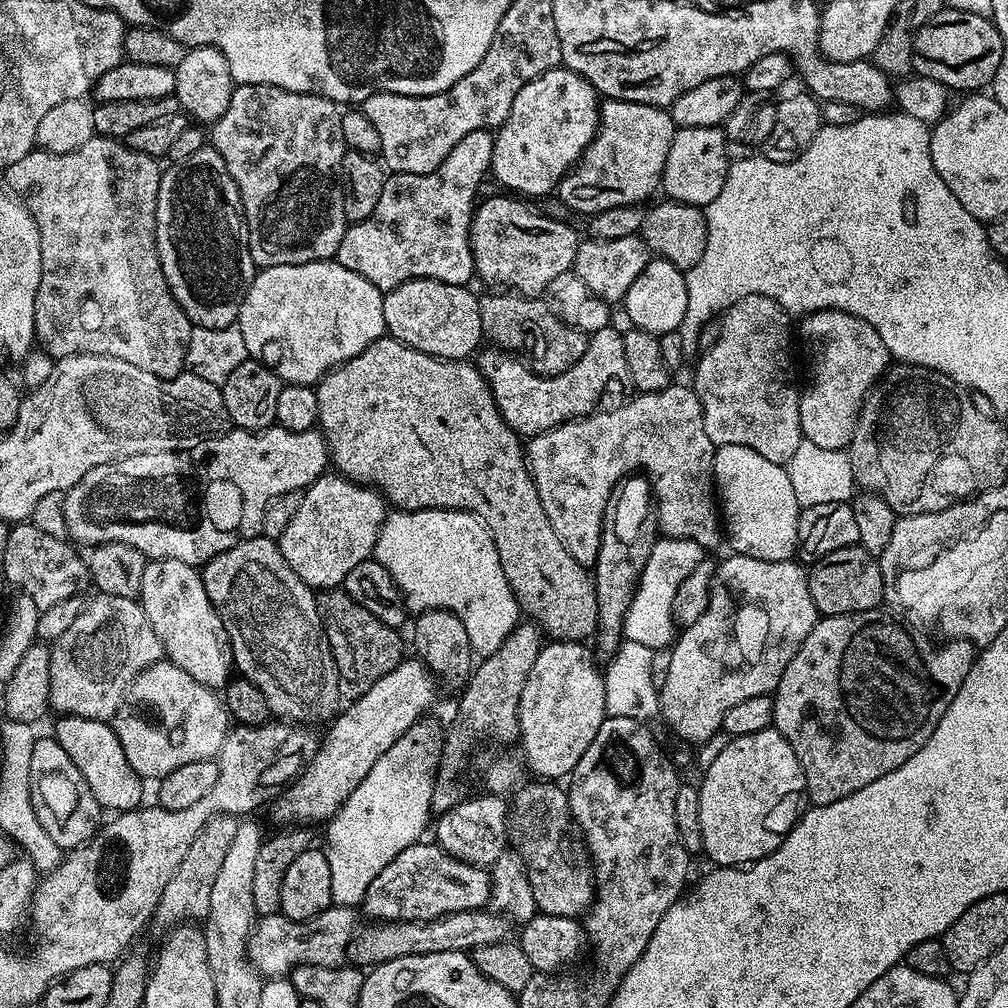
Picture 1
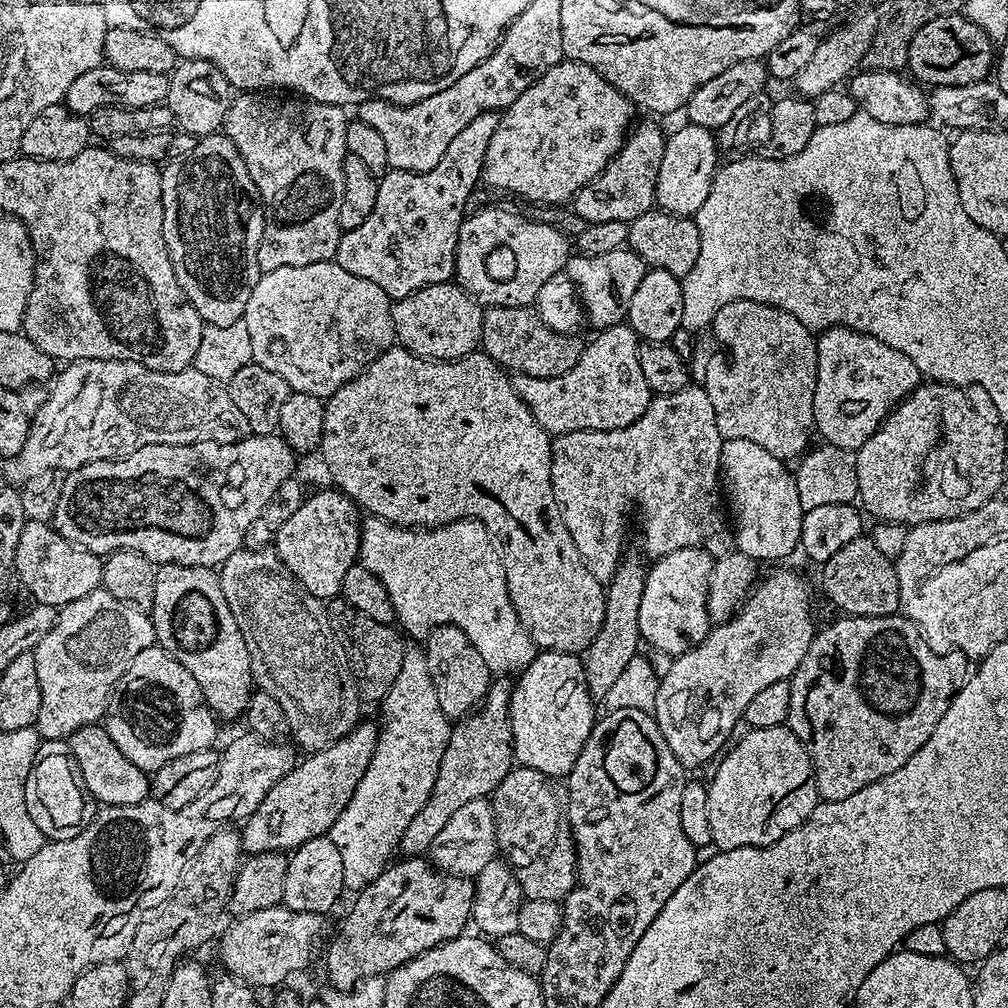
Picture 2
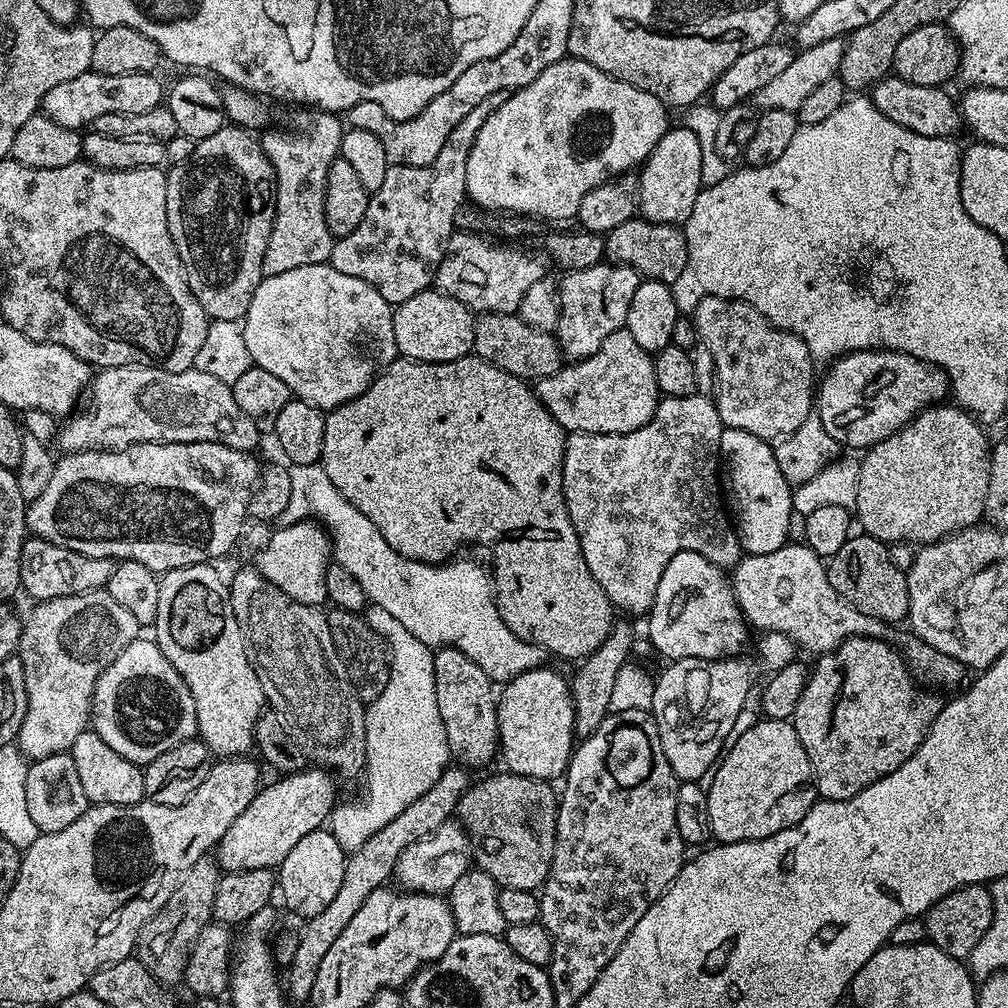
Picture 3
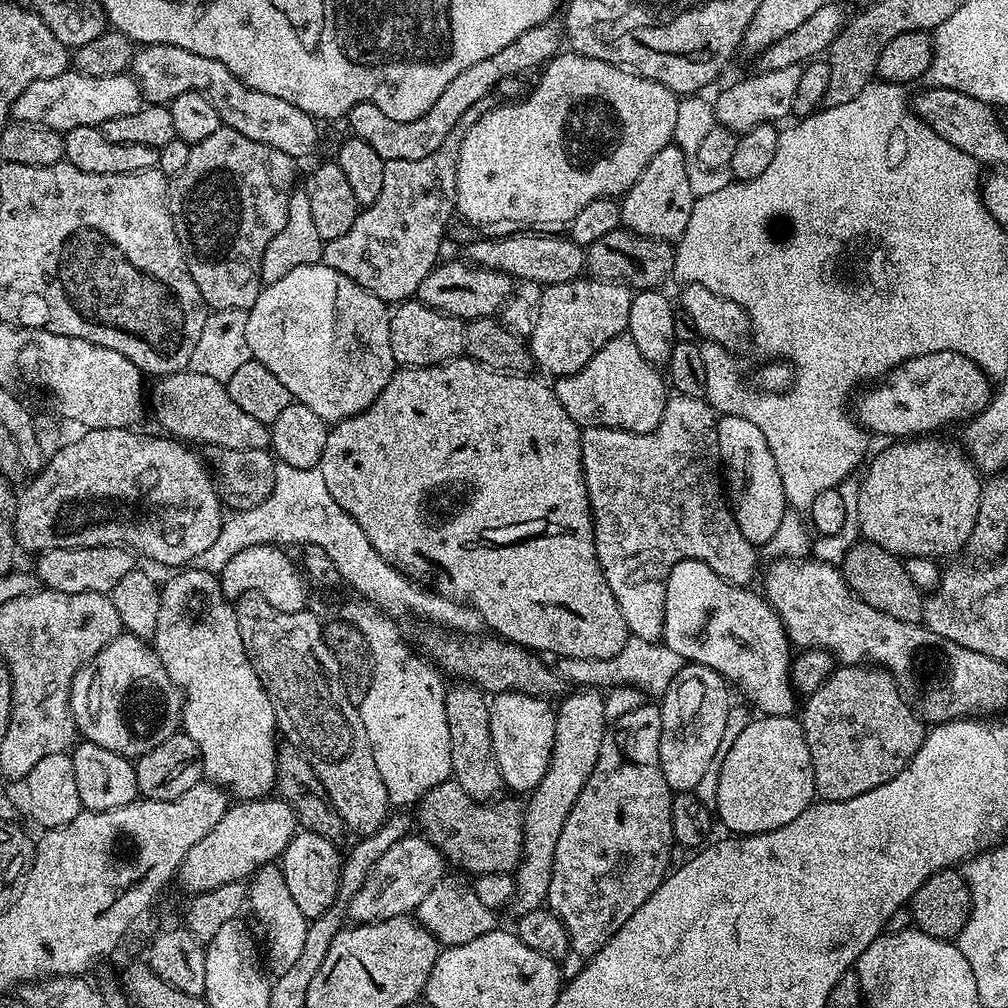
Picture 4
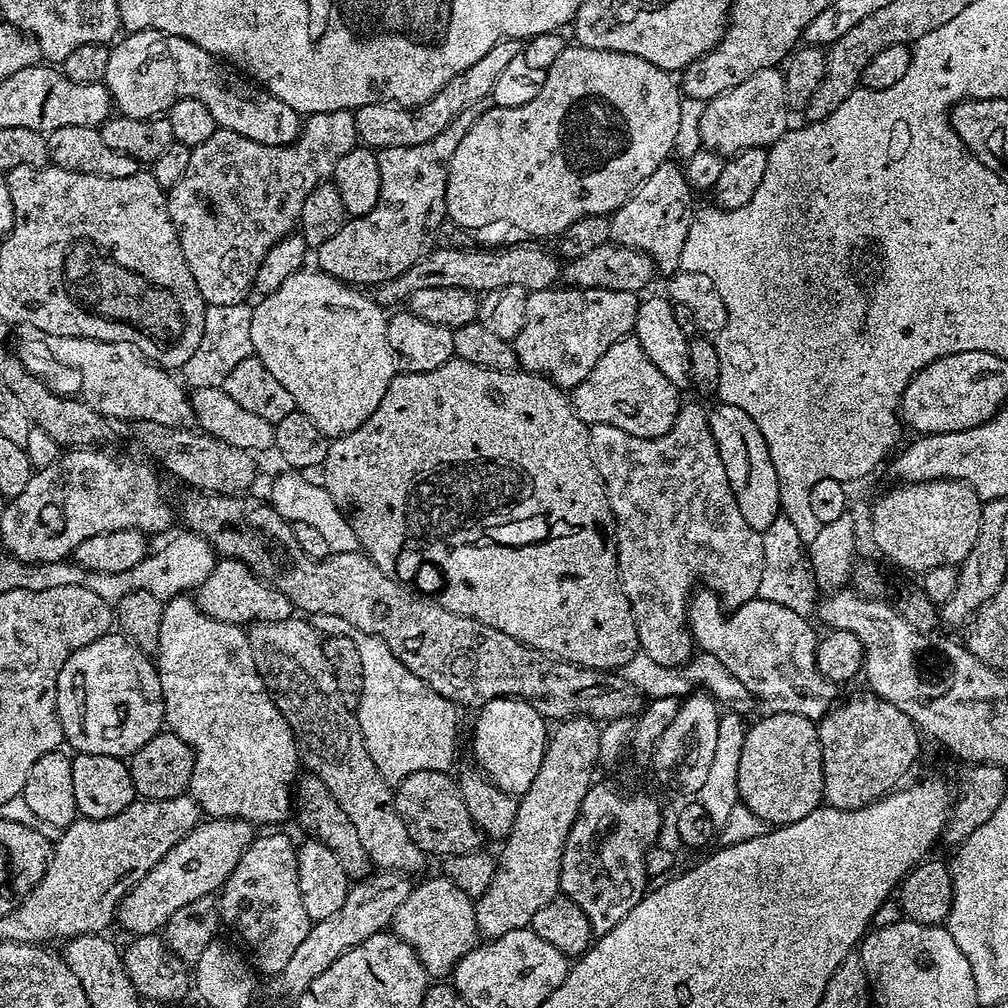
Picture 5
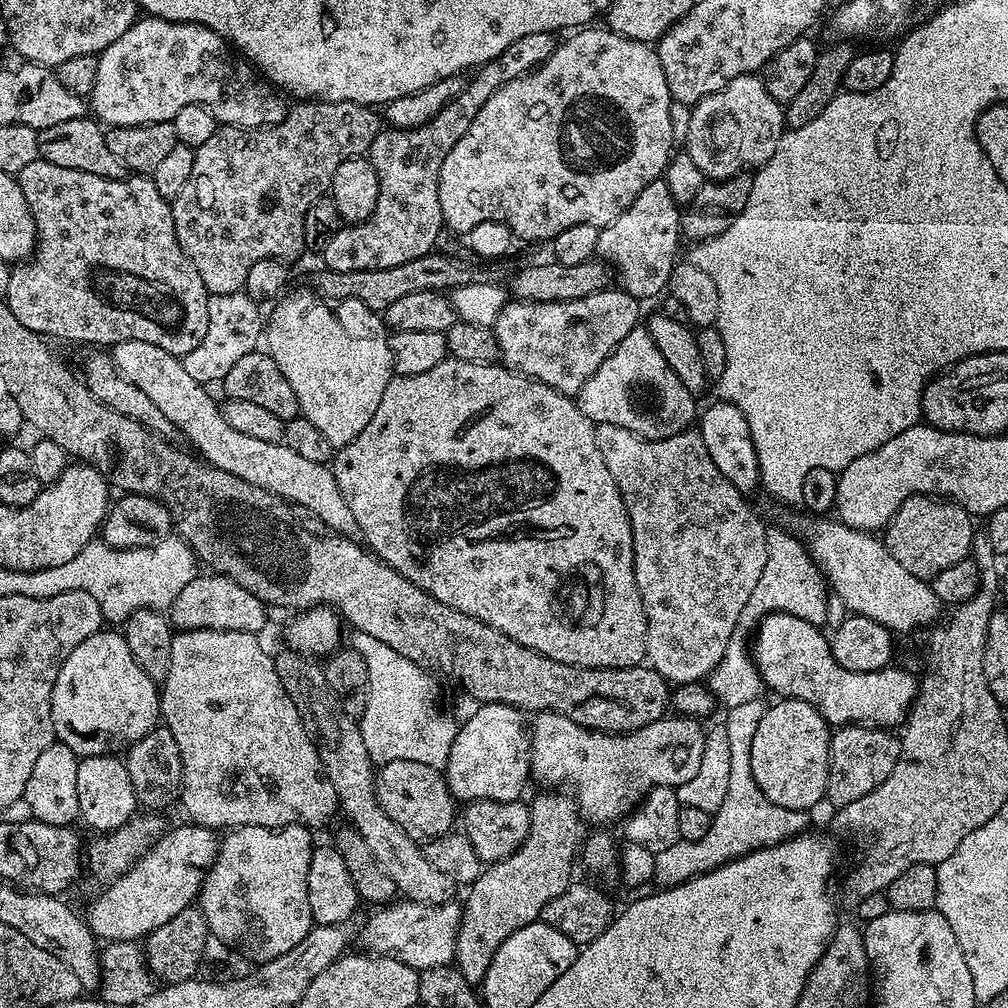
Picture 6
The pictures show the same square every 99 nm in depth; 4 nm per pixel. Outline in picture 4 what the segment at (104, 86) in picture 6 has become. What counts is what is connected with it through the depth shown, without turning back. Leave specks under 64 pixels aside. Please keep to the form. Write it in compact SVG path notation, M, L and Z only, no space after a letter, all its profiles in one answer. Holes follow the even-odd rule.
M146 44L135 49L130 72L139 82L140 93L147 103L171 105L178 94L200 92L218 110L223 127L238 130L238 134L246 134L254 142L274 146L282 154L303 158L315 150L320 140L321 125L316 117L298 110L286 98L274 98L274 94L246 86L214 58L169 44Z

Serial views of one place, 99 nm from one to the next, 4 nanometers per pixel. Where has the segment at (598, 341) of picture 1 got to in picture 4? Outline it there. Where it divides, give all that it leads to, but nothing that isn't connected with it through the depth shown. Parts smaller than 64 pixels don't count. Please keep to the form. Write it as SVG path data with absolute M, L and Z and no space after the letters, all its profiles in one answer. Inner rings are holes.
M625 334L606 342L606 346L602 346L602 350L598 350L598 354L594 354L594 358L590 358L582 370L559 377L555 381L554 391L566 414L570 414L572 421L581 429L620 428L623 432L652 432L662 422L662 414L670 399L665 377L661 373L660 377L656 372L659 372L657 365L646 362L646 358L638 354L638 346L634 346L631 338Z

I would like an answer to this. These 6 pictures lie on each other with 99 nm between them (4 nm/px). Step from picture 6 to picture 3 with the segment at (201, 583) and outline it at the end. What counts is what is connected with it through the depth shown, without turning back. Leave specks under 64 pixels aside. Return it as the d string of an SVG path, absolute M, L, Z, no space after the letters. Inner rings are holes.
M297 520L284 527L288 528L278 529L265 542L264 549L256 556L254 567L257 572L262 574L264 580L268 580L274 586L278 586L282 590L282 594L286 594L289 600L293 600L299 604L323 605L328 599L326 592L326 574L330 561L333 559L331 539L327 531L319 523L310 520Z

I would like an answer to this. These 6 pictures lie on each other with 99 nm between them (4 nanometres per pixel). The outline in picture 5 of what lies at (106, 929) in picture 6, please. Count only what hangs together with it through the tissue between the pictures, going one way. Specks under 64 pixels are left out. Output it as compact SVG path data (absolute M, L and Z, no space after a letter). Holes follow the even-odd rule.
M205 819L196 825L182 842L178 842L138 882L120 903L118 924L126 931L132 932L133 937L151 936L159 933L169 918L182 910L182 906L194 902L194 898L202 898L219 893L225 882L234 874L234 866L242 858L242 854L251 846L254 839L253 825L245 820L213 820Z

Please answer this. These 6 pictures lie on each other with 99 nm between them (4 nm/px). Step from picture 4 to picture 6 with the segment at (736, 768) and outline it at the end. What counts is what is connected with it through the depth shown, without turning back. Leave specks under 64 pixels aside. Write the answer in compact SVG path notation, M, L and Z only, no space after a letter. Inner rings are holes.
M780 698L769 703L751 743L750 765L762 794L778 806L812 810L828 791L830 725L810 702Z

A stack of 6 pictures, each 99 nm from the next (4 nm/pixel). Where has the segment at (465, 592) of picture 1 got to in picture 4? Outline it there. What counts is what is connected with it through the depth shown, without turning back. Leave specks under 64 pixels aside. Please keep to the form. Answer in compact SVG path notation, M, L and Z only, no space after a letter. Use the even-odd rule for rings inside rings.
M277 463L274 490L270 498L245 512L233 511L225 515L224 527L220 529L210 550L202 550L198 566L207 572L219 574L226 562L230 562L230 558L238 554L238 550L259 544L322 546L340 571L343 581L358 591L355 593L381 609L413 612L424 620L441 624L444 627L441 629L451 630L456 634L472 634L481 627L480 615L473 608L417 586L395 564L386 562L382 554L378 554L378 550L370 546L370 538L362 534L362 526L358 526L358 522L354 522L354 518L350 518L350 514L346 514L346 510L342 510L342 506L338 506L334 498L330 498L330 490L326 490L326 478L322 478L319 467L299 468Z

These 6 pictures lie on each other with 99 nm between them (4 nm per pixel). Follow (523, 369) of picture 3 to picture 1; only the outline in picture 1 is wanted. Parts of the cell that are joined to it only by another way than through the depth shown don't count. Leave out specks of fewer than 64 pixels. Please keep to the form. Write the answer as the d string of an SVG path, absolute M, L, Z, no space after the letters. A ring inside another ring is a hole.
M492 290L489 296L481 295L480 317L482 318L482 330L495 347L503 348L505 352L511 352L517 360L520 360L529 370L540 376L557 376L570 366L574 366L582 358L582 354L588 349L589 337L576 328L571 328L567 322L556 315L551 303L540 298L521 296L512 290Z

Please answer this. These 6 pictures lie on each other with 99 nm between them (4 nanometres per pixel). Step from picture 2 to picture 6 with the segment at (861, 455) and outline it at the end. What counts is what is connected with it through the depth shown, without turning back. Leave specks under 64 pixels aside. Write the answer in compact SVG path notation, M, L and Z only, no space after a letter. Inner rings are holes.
M911 496L902 502L896 511L896 516L883 529L884 544L914 574L923 580L932 581L935 576L942 574L954 562L969 559L972 551L974 531L972 532L973 517L960 504L934 496Z

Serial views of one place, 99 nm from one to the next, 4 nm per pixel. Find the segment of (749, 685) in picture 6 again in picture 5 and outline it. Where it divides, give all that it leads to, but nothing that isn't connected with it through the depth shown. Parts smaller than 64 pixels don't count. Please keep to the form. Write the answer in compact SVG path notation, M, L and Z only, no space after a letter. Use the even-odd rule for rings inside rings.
M782 514L776 516L774 522L770 522L770 526L766 526L762 533L762 582L758 582L758 597L766 602L778 602L778 606L786 606L794 610L794 614L805 618L811 617L811 612L813 615L818 604L818 589L808 561L808 549L802 538L798 538L798 529L790 523L790 518ZM639 651L626 666L620 669L620 674L631 685L634 685L641 695L649 699L658 697L683 698L693 690L703 690L716 701L717 705L728 710L739 709L741 707L739 704L743 700L749 699L746 686L742 686L742 682L738 682L738 678L734 678L734 674L730 674L730 670L726 670L726 666L722 666L722 662L718 662L718 658L714 658L714 654L709 652L693 655L692 659L687 660L679 668L674 668L661 666L648 654Z

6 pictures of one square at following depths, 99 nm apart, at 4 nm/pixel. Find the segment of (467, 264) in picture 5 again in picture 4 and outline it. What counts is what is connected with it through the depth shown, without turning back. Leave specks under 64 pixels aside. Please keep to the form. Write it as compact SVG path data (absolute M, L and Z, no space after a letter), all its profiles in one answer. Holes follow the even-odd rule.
M524 230L521 236L481 235L478 242L463 245L462 256L467 263L478 264L486 270L494 270L512 277L513 281L529 280L542 286L561 284L577 279L586 268L586 248L576 244L567 235L535 236L535 231Z

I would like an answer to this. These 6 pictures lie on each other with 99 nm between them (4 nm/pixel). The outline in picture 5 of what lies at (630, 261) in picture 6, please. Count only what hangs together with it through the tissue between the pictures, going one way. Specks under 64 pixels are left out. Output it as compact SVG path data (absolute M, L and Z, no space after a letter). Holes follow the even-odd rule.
M672 163L658 166L658 170L639 184L632 197L610 216L611 243L645 252L656 263L656 271L660 274L671 274L679 269L682 246L686 243L694 215L694 189L688 185L683 167Z

